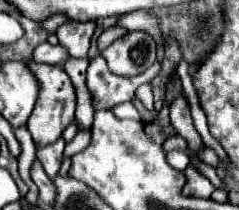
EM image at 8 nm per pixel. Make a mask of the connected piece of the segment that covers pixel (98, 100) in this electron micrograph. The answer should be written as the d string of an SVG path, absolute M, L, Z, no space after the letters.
M101 55L91 59L89 69L87 69L87 87L93 97L93 107L99 109L111 109L119 105L121 101L133 99L135 89L141 83L151 83L159 71L161 71L161 61L155 63L141 73L135 76L135 79L123 79L122 76L111 75L107 63Z

